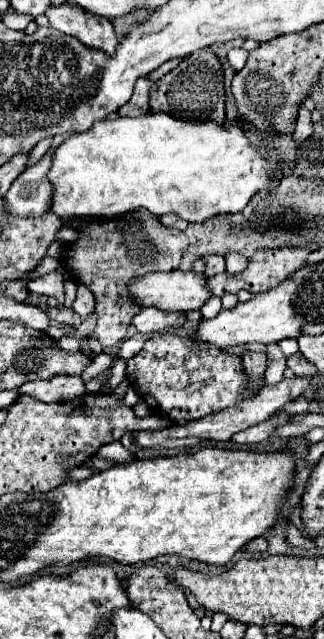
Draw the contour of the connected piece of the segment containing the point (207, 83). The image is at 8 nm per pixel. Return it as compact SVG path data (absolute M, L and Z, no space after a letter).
M211 48L193 52L183 58L177 68L157 80L149 90L149 106L153 112L167 112L173 116L195 116L195 120L225 120L225 88L223 88L223 66Z

